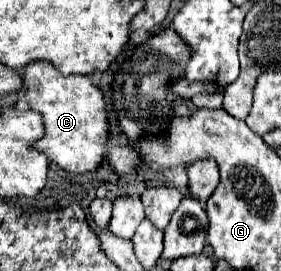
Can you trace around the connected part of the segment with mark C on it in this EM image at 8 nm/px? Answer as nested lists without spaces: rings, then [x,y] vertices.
[[[47,60],[27,64],[21,78],[21,96],[27,100],[31,110],[43,116],[45,122],[45,134],[35,142],[33,148],[67,172],[81,174],[95,170],[105,156],[107,140],[107,114],[101,90],[91,82],[89,76],[63,76]]]

